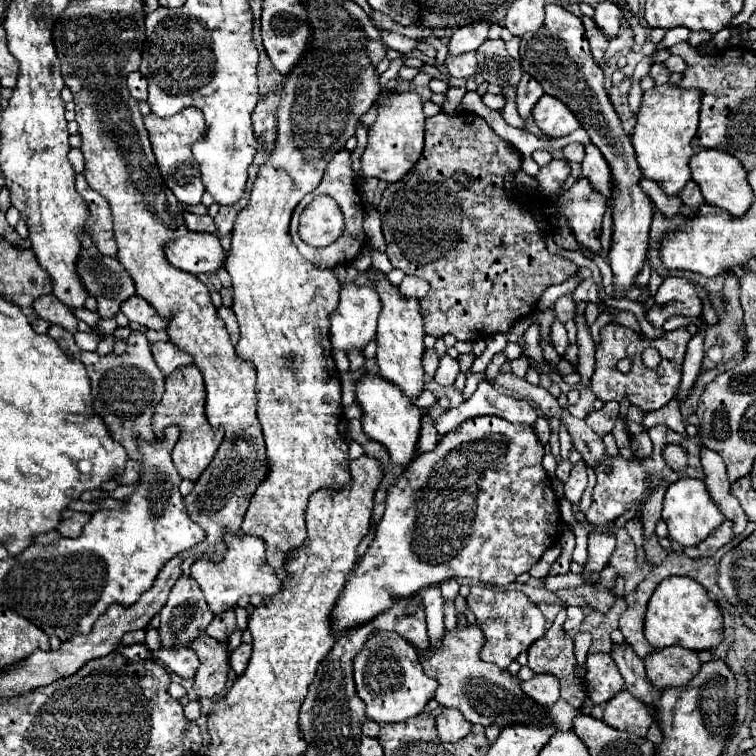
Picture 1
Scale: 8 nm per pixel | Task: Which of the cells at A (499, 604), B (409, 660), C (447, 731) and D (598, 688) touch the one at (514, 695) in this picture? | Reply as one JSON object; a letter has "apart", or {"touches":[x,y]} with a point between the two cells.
{"A":{"touches":[481,649]},"B":{"touches":[428,675]},"C":{"touches":[460,713]},"D":"apart"}

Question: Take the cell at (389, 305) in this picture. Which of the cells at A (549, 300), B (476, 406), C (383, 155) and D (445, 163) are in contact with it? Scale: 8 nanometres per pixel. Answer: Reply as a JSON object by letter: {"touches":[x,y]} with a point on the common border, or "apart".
{"A":"apart","B":"apart","C":"apart","D":{"touches":[421,317]}}

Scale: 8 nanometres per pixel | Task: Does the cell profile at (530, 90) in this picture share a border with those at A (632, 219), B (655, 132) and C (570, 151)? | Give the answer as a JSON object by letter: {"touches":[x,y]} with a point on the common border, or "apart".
{"A":{"touches":[535,80]},"B":"apart","C":"apart"}

